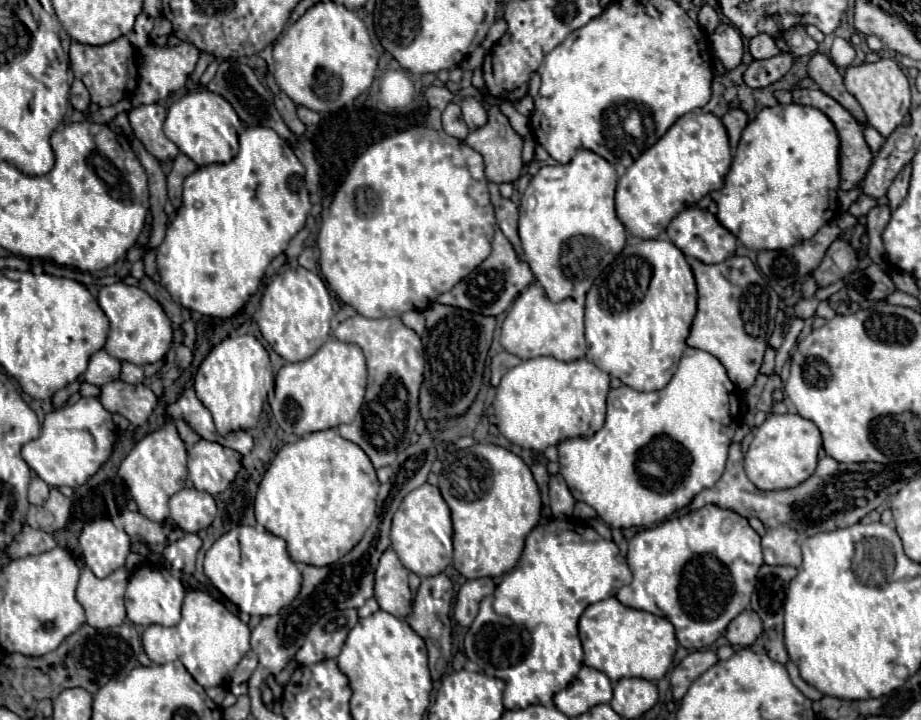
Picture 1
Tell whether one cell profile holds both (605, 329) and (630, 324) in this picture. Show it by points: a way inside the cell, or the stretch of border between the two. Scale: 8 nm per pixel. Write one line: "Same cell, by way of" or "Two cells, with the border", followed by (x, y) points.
Same cell, by way of (621, 332)

